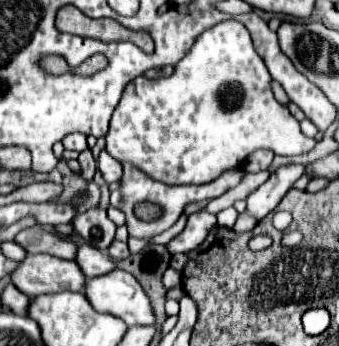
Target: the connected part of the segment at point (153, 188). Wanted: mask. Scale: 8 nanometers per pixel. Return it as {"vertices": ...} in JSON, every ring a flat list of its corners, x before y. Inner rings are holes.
{"vertices":[[124,163,124,175,122,175,122,181,120,181,120,187,116,191,112,191,110,195,110,203,114,207,122,207,122,211,126,213,126,225,128,225,128,233,132,237,154,237,166,229,170,229,178,217,182,215,184,207,192,201,210,201,210,199,216,199,220,195,224,195,228,189,236,187,242,179,244,179,246,171,244,169,230,169,226,173,222,173,216,181,212,183,206,183,206,185,166,185,166,183,158,183,154,179,150,179,148,175,144,175,142,171,134,169,132,165,126,165],[142,201,150,201,150,203,156,203,162,207,162,215,154,221,142,221,136,217,134,213,134,207]]}

